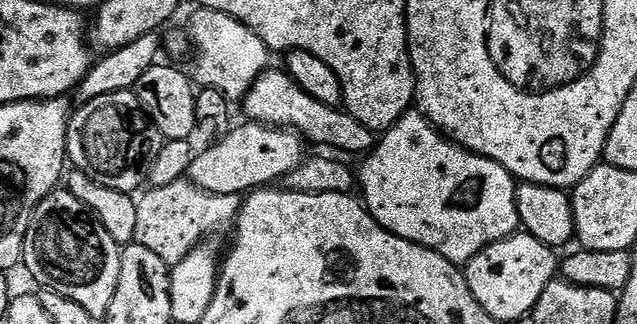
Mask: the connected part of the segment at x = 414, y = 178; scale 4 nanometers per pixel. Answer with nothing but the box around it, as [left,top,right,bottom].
[358,109,521,266]

